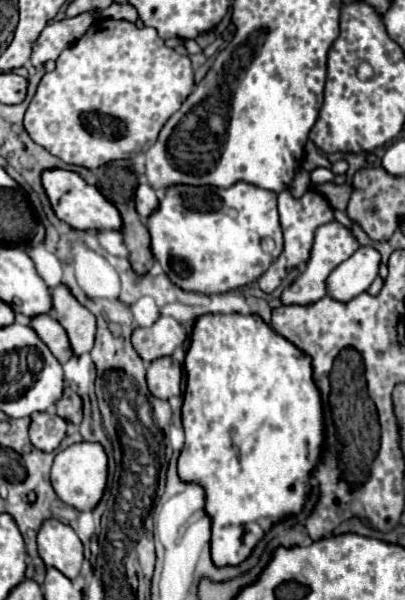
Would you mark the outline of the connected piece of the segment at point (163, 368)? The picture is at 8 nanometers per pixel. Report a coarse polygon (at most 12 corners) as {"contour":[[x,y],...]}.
{"contour":[[173,357],[147,369],[149,391],[159,399],[181,395],[183,367]]}

